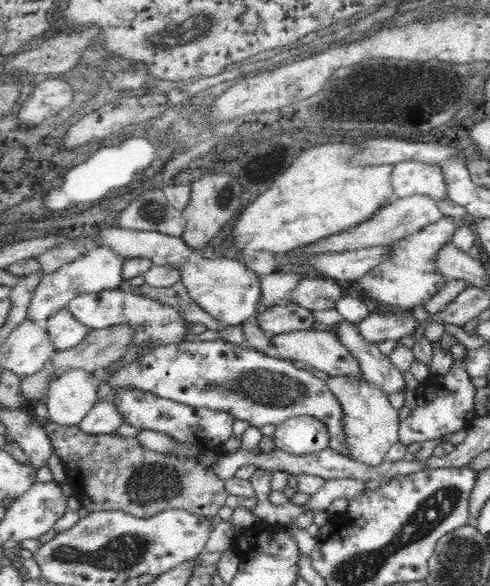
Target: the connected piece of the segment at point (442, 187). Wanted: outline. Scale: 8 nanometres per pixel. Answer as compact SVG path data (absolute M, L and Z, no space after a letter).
M401 161L393 167L391 183L395 198L413 194L427 195L435 202L447 198L445 178L440 165Z

